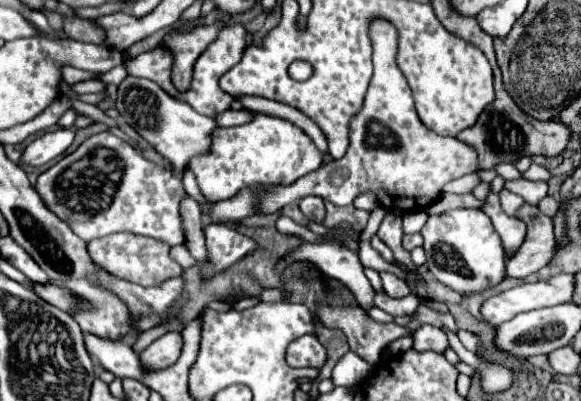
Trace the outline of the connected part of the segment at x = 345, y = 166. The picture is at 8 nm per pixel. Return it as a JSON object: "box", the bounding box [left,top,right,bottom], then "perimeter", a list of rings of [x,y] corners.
{"box":[209,17,479,225],"perimeter":[[[375,17],[369,23],[369,37],[371,37],[371,45],[373,45],[373,69],[375,69],[375,73],[373,73],[373,79],[369,83],[369,89],[367,89],[367,95],[365,95],[361,111],[349,123],[349,149],[347,149],[347,153],[341,159],[333,159],[333,161],[321,165],[317,171],[301,177],[299,181],[295,181],[289,187],[281,185],[277,189],[269,189],[269,191],[261,193],[259,199],[253,193],[253,189],[245,189],[245,193],[239,193],[233,199],[215,203],[209,209],[211,223],[221,223],[221,225],[229,225],[231,223],[233,225],[239,219],[255,215],[259,211],[277,213],[277,209],[283,209],[293,199],[301,199],[301,197],[307,197],[307,195],[317,195],[317,197],[321,197],[325,201],[331,201],[335,205],[349,205],[363,191],[373,191],[377,195],[379,203],[383,207],[387,207],[387,209],[405,209],[405,211],[413,211],[417,207],[425,209],[431,201],[435,201],[439,197],[441,187],[445,183],[449,183],[453,179],[459,179],[463,175],[475,173],[479,169],[477,151],[471,145],[467,145],[467,143],[455,139],[455,137],[441,137],[441,135],[433,133],[431,129],[427,129],[419,121],[415,105],[413,105],[411,89],[409,89],[409,85],[407,85],[407,81],[405,81],[401,69],[397,67],[397,61],[395,61],[395,55],[397,55],[397,29],[393,27],[393,23],[389,23],[389,21],[381,19],[381,17]]]}

